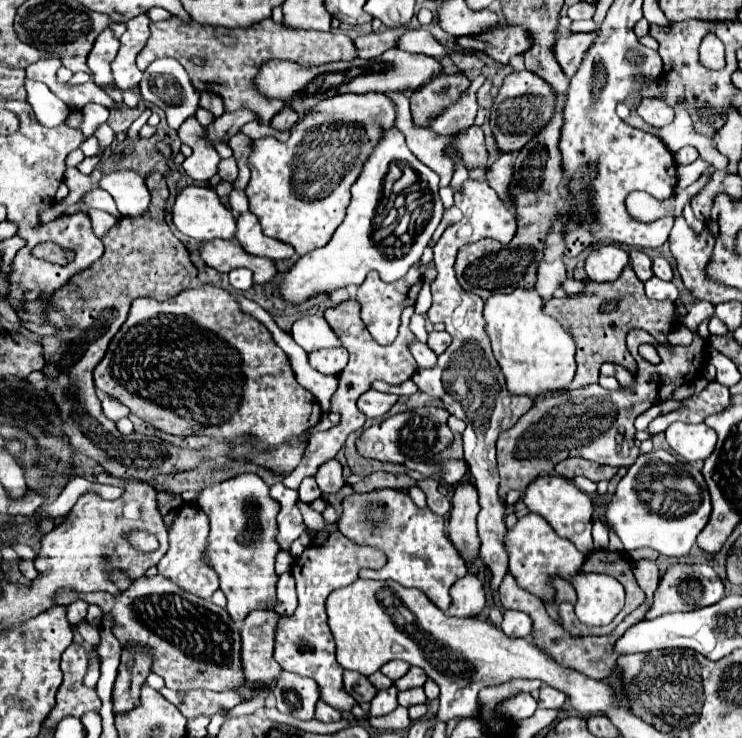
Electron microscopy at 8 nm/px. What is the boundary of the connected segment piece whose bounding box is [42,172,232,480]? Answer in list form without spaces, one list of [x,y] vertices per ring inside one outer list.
[[[150,172],[146,178],[150,190],[150,206],[144,216],[118,218],[118,224],[102,236],[104,256],[96,264],[76,272],[64,288],[58,288],[52,298],[46,300],[46,320],[58,328],[60,336],[44,336],[44,376],[50,380],[46,390],[52,392],[52,400],[60,408],[60,420],[64,420],[62,432],[68,436],[70,446],[96,460],[106,472],[118,478],[162,478],[184,470],[192,470],[200,460],[228,456],[232,446],[220,440],[210,440],[202,450],[188,450],[172,446],[156,436],[132,434],[122,436],[114,422],[102,414],[100,400],[96,396],[92,370],[106,354],[106,348],[120,326],[126,322],[132,300],[146,296],[154,300],[168,300],[190,288],[196,278],[196,268],[190,262],[188,250],[172,234],[164,220],[164,206],[168,198],[166,178],[160,172]]]

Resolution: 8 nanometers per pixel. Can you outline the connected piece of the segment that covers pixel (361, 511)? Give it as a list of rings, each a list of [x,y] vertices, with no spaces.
[[[376,490],[370,494],[352,494],[348,498],[344,498],[342,502],[342,516],[340,516],[340,532],[358,542],[358,544],[372,544],[376,548],[382,548],[388,556],[388,564],[382,570],[360,570],[360,578],[364,580],[396,580],[398,584],[402,584],[404,588],[418,588],[422,590],[440,610],[448,610],[450,606],[450,586],[468,574],[468,566],[466,562],[458,556],[458,552],[452,548],[452,542],[448,540],[446,532],[444,532],[444,518],[436,516],[434,512],[430,512],[430,508],[418,508],[410,496],[406,496],[404,492],[398,490]]]

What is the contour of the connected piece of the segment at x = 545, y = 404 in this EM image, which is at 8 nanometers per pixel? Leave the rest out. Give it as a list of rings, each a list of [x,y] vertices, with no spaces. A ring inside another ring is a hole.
[[[640,328],[630,330],[626,342],[630,354],[638,364],[634,384],[618,390],[606,390],[600,384],[592,384],[570,392],[536,398],[532,410],[528,410],[510,430],[504,430],[498,436],[496,448],[502,498],[508,490],[524,492],[534,478],[548,476],[560,460],[566,460],[570,456],[580,456],[608,466],[632,466],[640,454],[634,444],[636,416],[640,416],[654,404],[670,400],[672,392],[678,386],[694,382],[704,374],[708,342],[698,332],[694,332],[690,346],[664,346],[652,334]],[[644,342],[656,346],[662,356],[662,362],[658,366],[652,366],[638,354],[638,346]]]

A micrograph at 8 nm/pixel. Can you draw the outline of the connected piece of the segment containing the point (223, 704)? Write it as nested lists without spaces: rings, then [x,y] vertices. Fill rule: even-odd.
[[[162,688],[160,694],[168,702],[172,702],[186,718],[194,718],[200,714],[214,716],[221,709],[231,709],[244,702],[236,691],[225,691],[221,693],[210,690],[188,690],[188,692],[174,692],[168,688]]]

